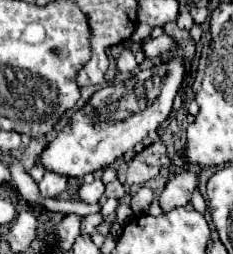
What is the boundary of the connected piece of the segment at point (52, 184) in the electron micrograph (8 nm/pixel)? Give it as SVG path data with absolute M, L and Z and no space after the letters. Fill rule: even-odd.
M47 171L39 183L39 195L41 197L57 197L59 193L65 191L65 187L67 187L67 177Z

